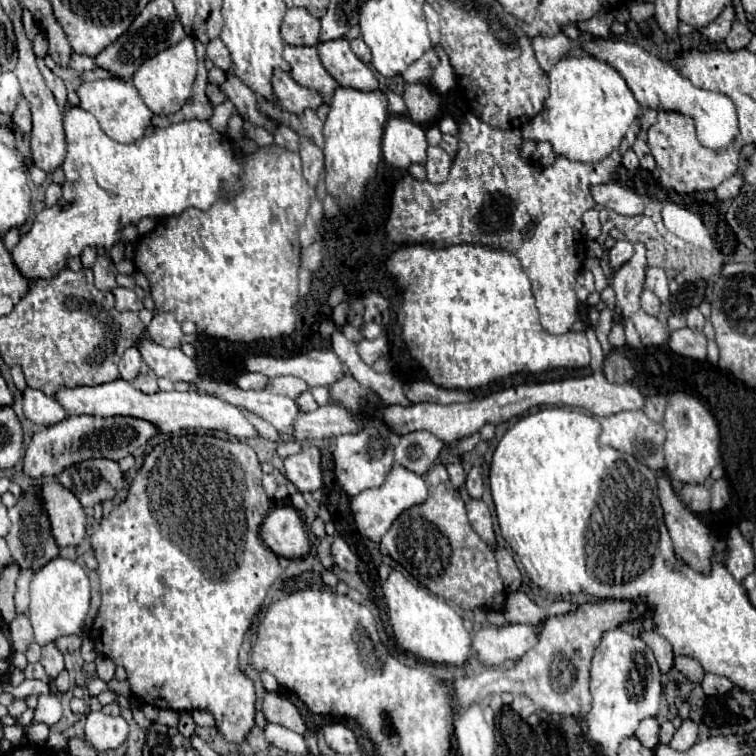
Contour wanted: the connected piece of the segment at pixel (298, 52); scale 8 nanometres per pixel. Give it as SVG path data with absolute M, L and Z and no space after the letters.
M285 46L283 58L291 64L291 76L297 84L305 88L315 88L325 102L331 102L337 82L333 76L323 68L317 48L309 46Z

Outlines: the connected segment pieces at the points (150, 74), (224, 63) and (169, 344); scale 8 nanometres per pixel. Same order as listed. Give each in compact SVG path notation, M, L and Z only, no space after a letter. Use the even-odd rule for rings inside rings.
M185 36L179 44L155 54L155 58L149 58L143 62L143 66L135 72L135 78L131 82L139 90L145 104L159 116L169 116L181 110L181 106L187 102L191 94L191 86L195 82L197 74L197 54L195 54L195 40L191 36Z
M215 38L215 42L209 42L209 46L207 46L207 56L211 58L211 62L217 66L217 68L221 68L221 70L225 70L225 72L229 72L231 70L231 58L229 58L229 50L227 50L227 46L219 40L219 38Z
M155 312L151 324L147 326L147 334L153 342L165 348L179 348L183 340L181 324L175 320L171 312Z

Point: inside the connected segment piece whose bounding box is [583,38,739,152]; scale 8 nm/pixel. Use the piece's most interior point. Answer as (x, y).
(658, 86)

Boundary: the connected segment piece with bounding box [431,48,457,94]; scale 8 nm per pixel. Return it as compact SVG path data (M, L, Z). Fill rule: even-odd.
M437 48L437 56L439 56L439 66L435 68L435 74L433 74L433 78L431 78L431 86L437 90L437 92L441 92L441 94L447 94L449 90L453 90L455 86L457 86L457 82L455 82L455 72L453 72L453 68L451 68L451 64L449 64L449 58L445 56L445 52L443 52L443 48Z

